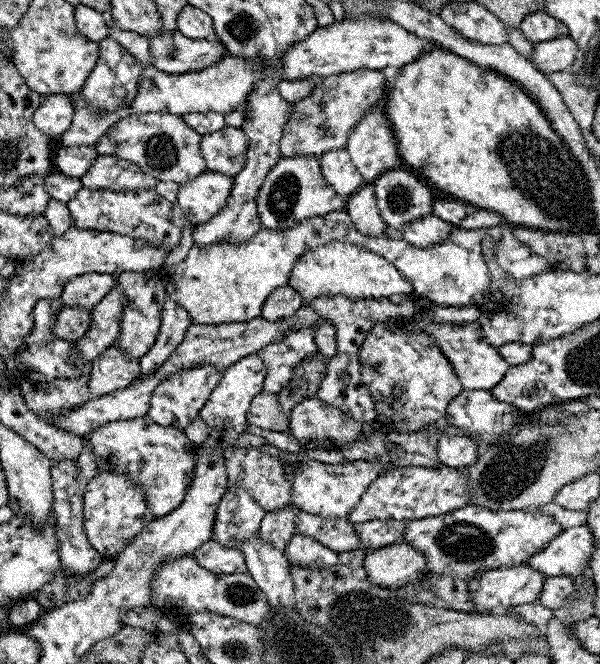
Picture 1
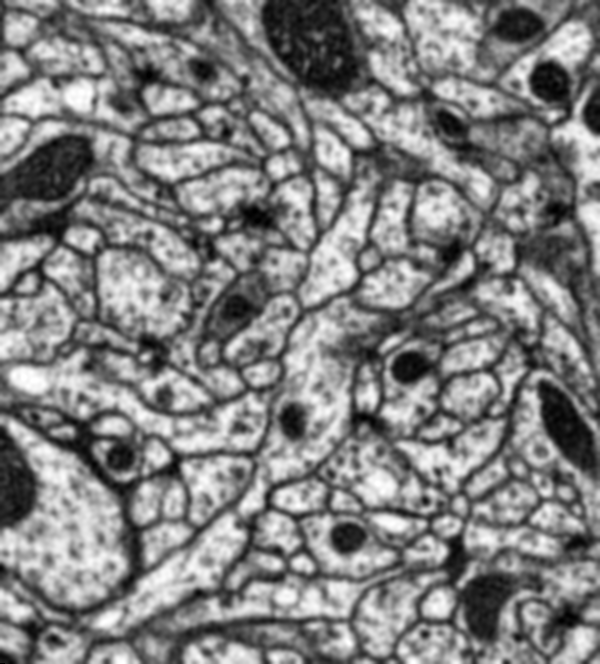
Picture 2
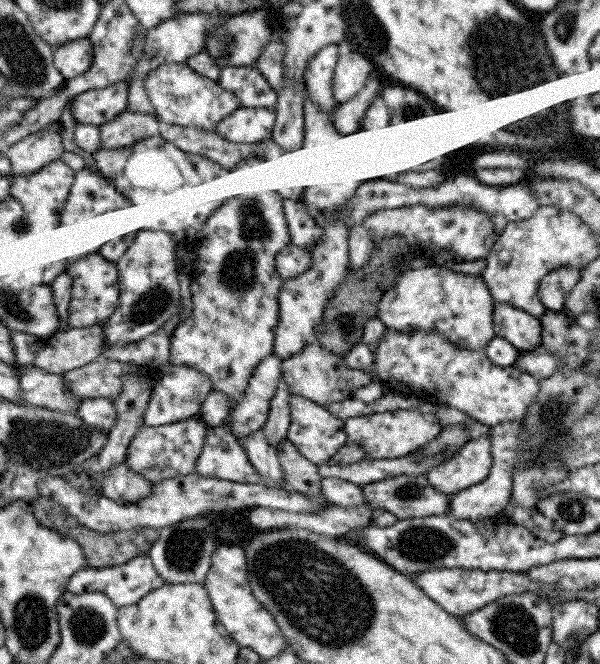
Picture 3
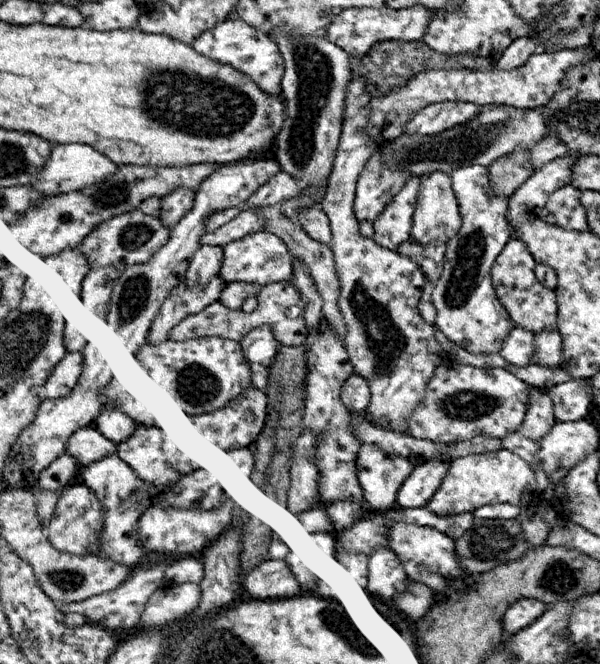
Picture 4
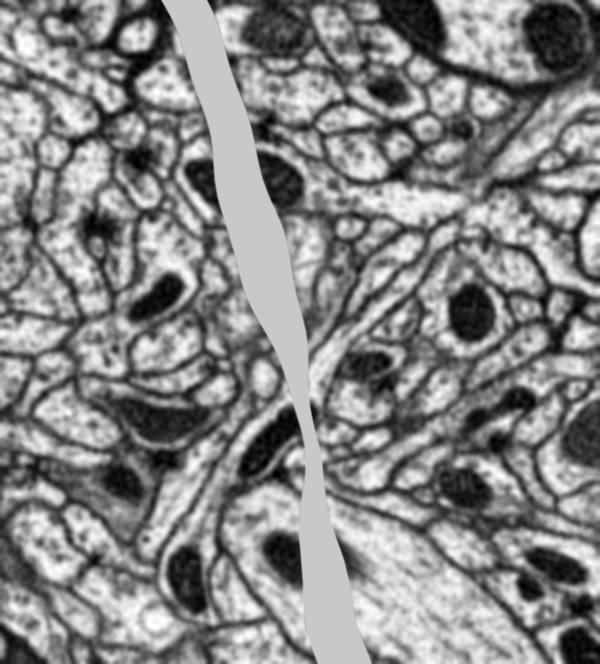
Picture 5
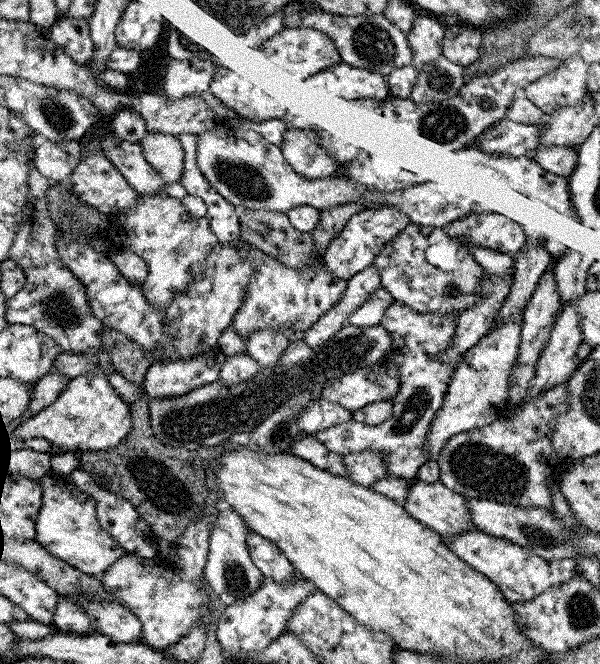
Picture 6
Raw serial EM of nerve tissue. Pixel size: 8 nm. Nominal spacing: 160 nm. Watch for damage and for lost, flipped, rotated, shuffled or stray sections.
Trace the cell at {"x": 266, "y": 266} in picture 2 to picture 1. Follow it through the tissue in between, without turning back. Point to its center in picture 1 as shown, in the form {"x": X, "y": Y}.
{"x": 265, "y": 413}

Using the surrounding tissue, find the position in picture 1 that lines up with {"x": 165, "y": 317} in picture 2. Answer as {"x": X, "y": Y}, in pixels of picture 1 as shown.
{"x": 386, "y": 340}

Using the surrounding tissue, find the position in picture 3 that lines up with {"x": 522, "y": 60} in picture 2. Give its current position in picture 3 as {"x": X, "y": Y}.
{"x": 114, "y": 629}

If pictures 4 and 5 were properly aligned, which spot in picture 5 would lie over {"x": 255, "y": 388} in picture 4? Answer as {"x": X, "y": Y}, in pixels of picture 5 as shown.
{"x": 428, "y": 281}

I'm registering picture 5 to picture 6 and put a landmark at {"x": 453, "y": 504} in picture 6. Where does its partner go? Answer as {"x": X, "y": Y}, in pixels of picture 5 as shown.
{"x": 457, "y": 525}

